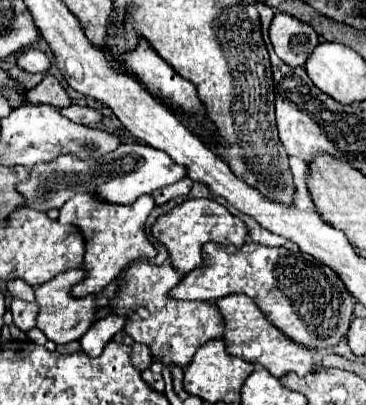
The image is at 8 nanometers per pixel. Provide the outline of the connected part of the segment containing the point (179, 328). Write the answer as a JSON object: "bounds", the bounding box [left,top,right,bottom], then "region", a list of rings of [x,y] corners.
{"bounds":[112,261,224,367],"region":[[[136,261],[128,267],[122,291],[112,299],[114,313],[126,315],[128,323],[124,331],[138,343],[144,343],[152,349],[152,355],[158,357],[164,365],[180,365],[186,367],[196,349],[210,341],[224,335],[224,321],[218,313],[216,303],[204,301],[178,301],[170,297],[170,289],[182,281],[182,275],[172,265],[152,265],[148,261]]]}

